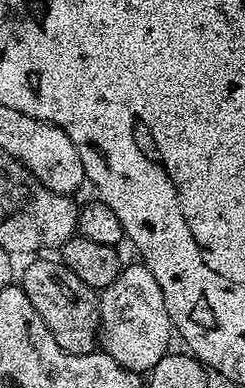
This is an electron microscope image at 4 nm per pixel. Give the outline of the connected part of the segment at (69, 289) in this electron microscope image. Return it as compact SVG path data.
M61 259L34 260L22 272L20 287L28 294L28 302L36 306L36 314L44 318L44 326L56 338L56 346L64 351L70 348L86 348L95 351L100 344L99 293L89 288L76 274L68 271Z

